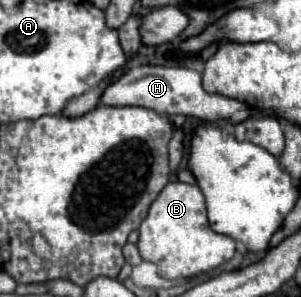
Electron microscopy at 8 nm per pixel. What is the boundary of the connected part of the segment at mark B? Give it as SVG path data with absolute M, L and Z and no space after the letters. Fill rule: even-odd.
M170 181L150 205L148 217L142 221L138 249L144 261L158 267L158 275L164 279L182 279L206 273L230 261L236 251L236 241L214 233L206 219L204 195L196 185Z

